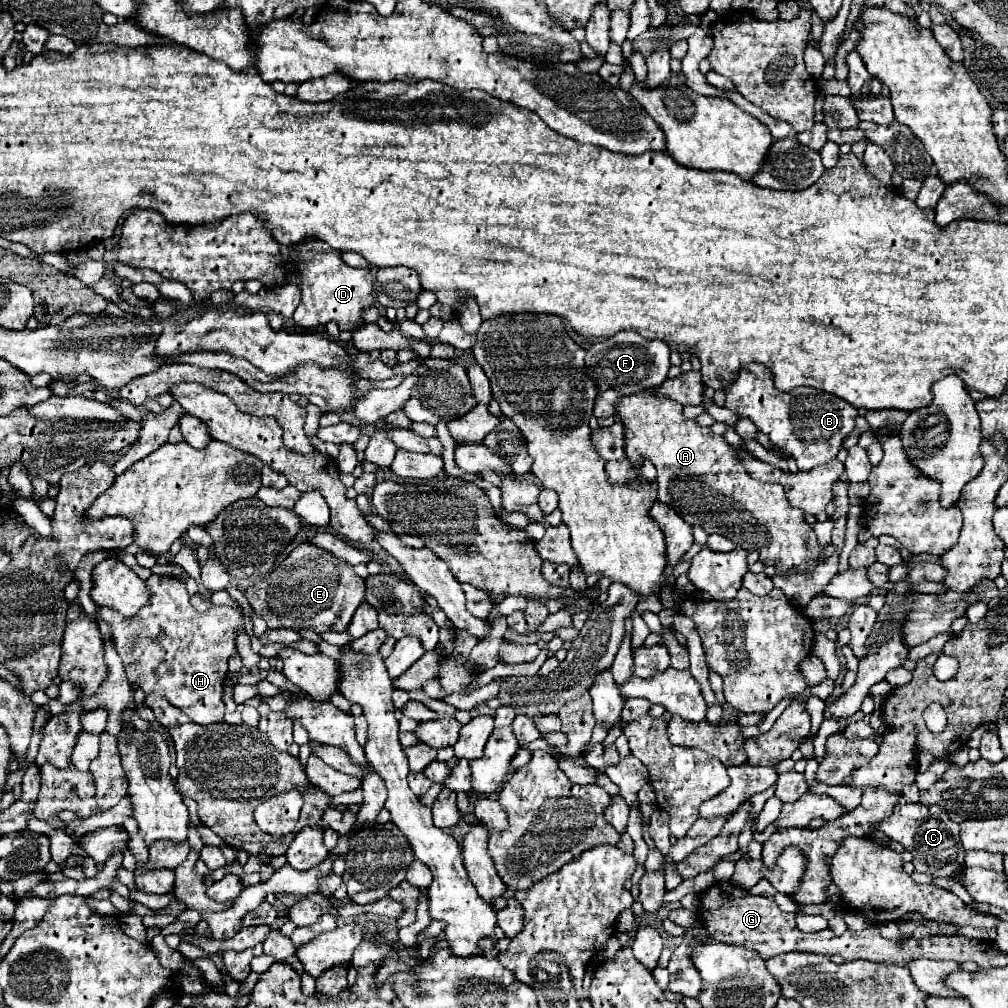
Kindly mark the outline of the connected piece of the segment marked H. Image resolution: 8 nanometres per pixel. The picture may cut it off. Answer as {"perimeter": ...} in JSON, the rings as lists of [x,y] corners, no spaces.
{"perimeter":[[[152,574],[146,584],[156,588],[136,618],[122,618],[122,614],[102,606],[96,610],[112,628],[112,640],[124,662],[130,686],[142,690],[144,696],[164,696],[192,722],[224,722],[226,704],[222,700],[222,684],[228,674],[228,658],[236,652],[236,636],[244,630],[242,612],[234,606],[212,606],[206,612],[198,612],[190,604],[184,582],[170,576]]]}

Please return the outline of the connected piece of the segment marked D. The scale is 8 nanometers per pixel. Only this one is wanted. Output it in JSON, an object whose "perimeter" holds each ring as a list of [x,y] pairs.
{"perimeter":[[[134,210],[122,224],[120,240],[118,240],[118,260],[134,266],[134,268],[150,268],[158,272],[166,280],[178,280],[186,284],[196,302],[202,302],[216,290],[230,290],[234,282],[248,282],[258,280],[266,288],[276,288],[282,284],[296,284],[302,290],[300,308],[296,308],[292,320],[300,328],[318,328],[334,320],[340,330],[356,330],[364,320],[362,314],[366,308],[374,306],[374,278],[370,270],[364,268],[352,268],[342,260],[342,254],[336,250],[330,250],[323,241],[308,239],[300,246],[282,246],[278,244],[272,234],[258,222],[258,218],[252,218],[252,214],[232,216],[224,222],[218,222],[214,226],[174,226],[164,220],[164,216],[156,210]]]}

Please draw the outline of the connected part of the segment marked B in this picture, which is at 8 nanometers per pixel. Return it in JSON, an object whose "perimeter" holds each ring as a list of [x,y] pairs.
{"perimeter":[[[758,362],[740,370],[738,380],[728,388],[724,406],[738,416],[750,418],[776,448],[794,456],[798,470],[810,470],[822,462],[830,462],[842,448],[844,438],[852,432],[858,416],[858,410],[852,404],[824,390],[802,386],[790,392],[780,392],[774,386],[772,372]]]}

